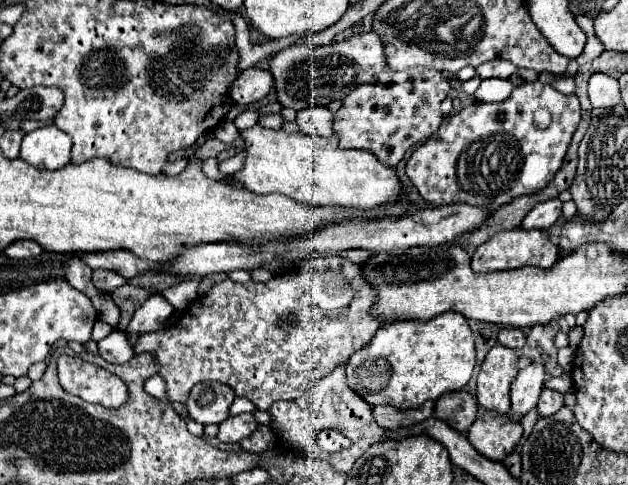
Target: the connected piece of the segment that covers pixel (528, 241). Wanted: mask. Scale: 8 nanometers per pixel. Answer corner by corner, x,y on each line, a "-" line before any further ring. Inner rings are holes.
511,229
511,231
501,231
497,235
493,235
489,241
485,241
483,245
479,245
473,253
473,271
503,271
503,269
519,269
525,265
533,265
533,267
543,267
543,269
551,269
555,263
559,261
559,247
553,245
553,241
549,239
549,235
545,231
539,229

